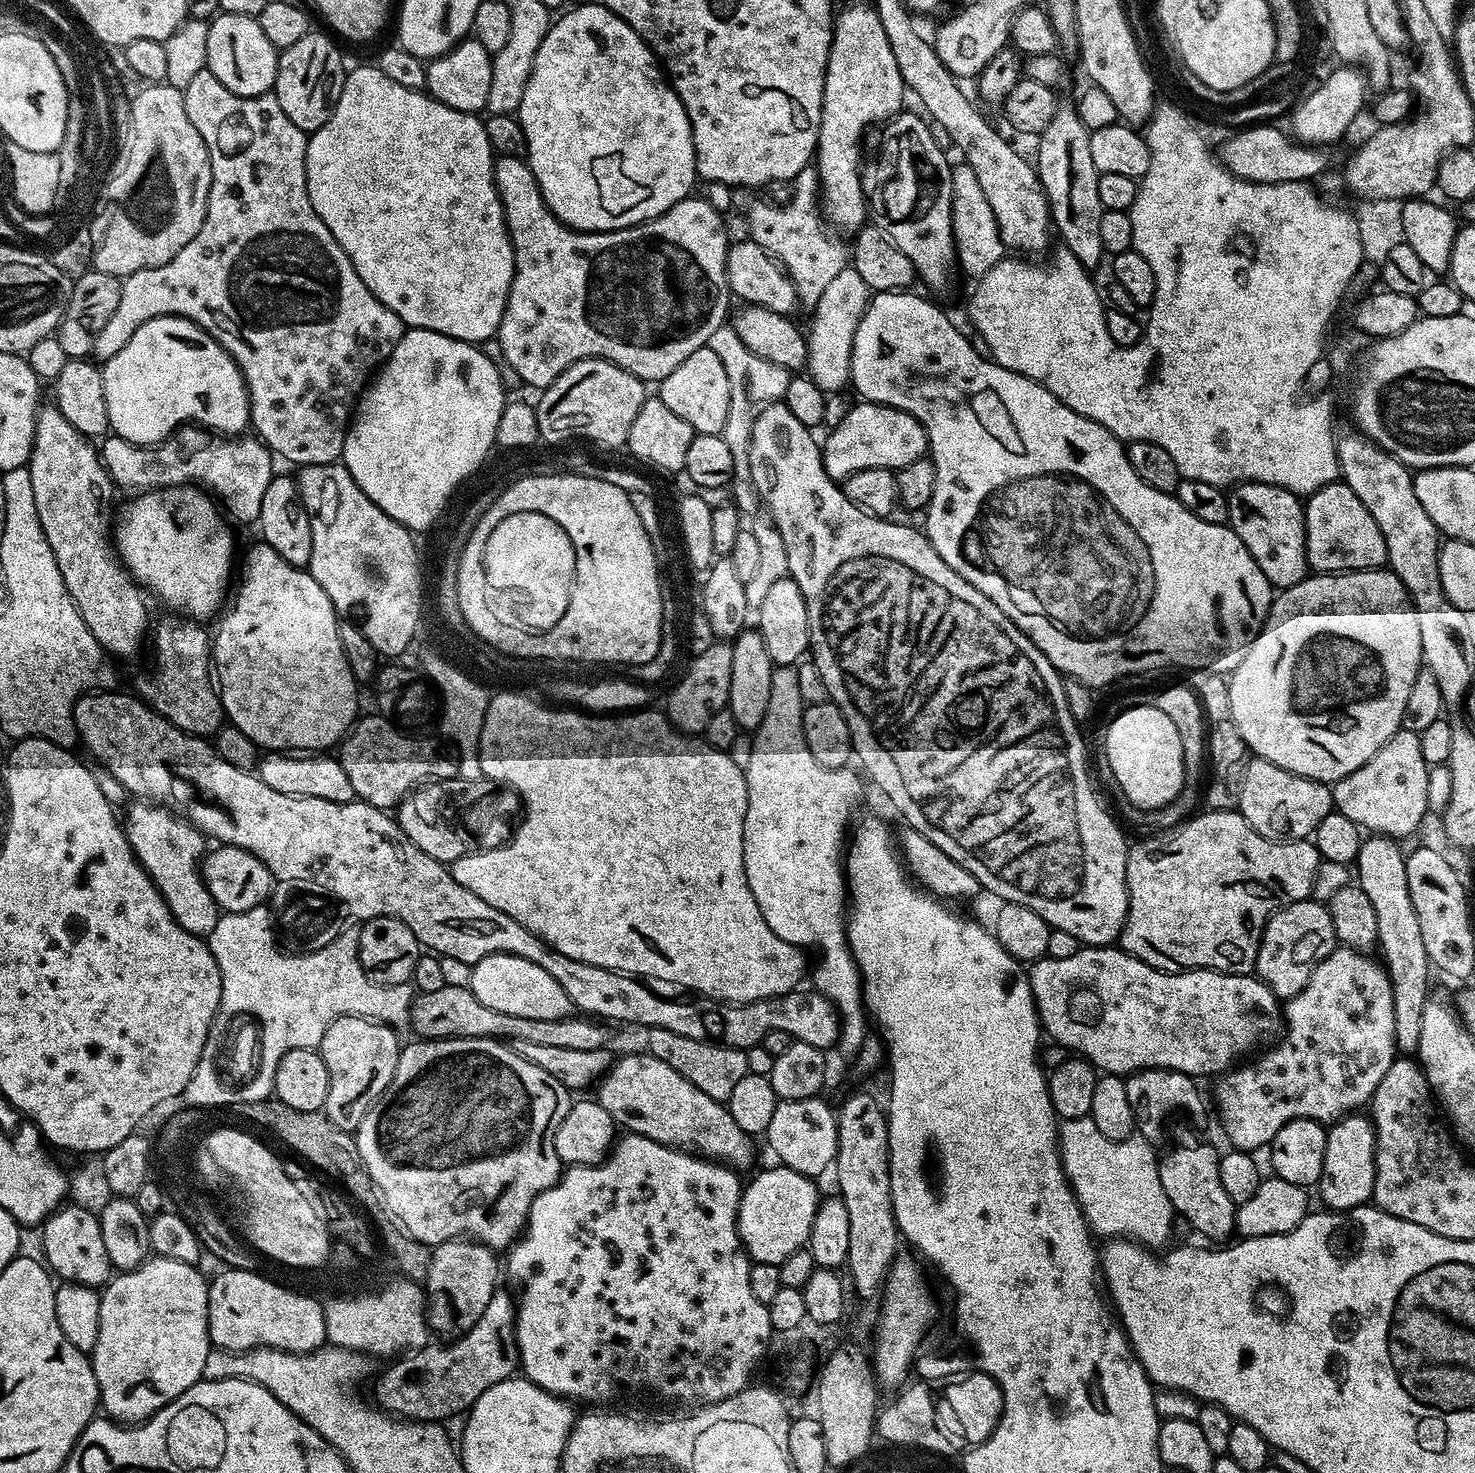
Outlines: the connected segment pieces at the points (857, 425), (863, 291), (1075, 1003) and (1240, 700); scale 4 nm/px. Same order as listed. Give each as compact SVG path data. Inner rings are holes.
M877 402L877 404L853 403L850 414L838 422L838 426L827 433L828 437L822 440L822 455L824 457L824 469L831 480L844 481L849 472L858 470L870 470L874 467L884 467L899 470L910 466L912 462L923 457L929 451L928 435L913 416L902 410L890 407L889 404Z
M847 266L828 283L822 298L818 299L811 313L812 325L806 328L808 342L807 375L825 394L841 391L852 375L852 339L858 330L858 322L870 303L870 289L858 275L858 270Z
M1084 946L1078 954L1070 954L1070 958L1054 958L1048 956L1043 960L1037 960L1031 965L1028 972L1028 981L1034 994L1036 1013L1040 1016L1040 1022L1045 1033L1053 1036L1052 1040L1065 1050L1071 1050L1087 1060L1093 1068L1104 1074L1111 1074L1121 1078L1134 1072L1142 1072L1145 1069L1167 1068L1170 1071L1184 1072L1193 1078L1200 1076L1212 1076L1223 1074L1237 1062L1243 1061L1244 1056L1251 1048L1263 1049L1271 1045L1282 1032L1282 1004L1276 999L1276 995L1261 982L1255 975L1235 976L1232 972L1216 972L1210 967L1201 966L1191 970L1165 970L1151 968L1146 962L1142 962L1136 956L1125 952L1119 946Z
M1390 570L1370 572L1342 572L1339 574L1312 574L1302 582L1283 589L1273 599L1272 609L1264 620L1264 629L1257 634L1254 642L1244 652L1242 662L1230 673L1228 693L1230 694L1230 724L1244 739L1244 747L1253 757L1274 762L1282 770L1305 776L1311 780L1335 782L1346 778L1358 766L1362 766L1394 735L1401 731L1403 711L1414 686L1415 676L1422 667L1422 638L1418 635L1418 614L1408 597L1408 591L1399 578Z

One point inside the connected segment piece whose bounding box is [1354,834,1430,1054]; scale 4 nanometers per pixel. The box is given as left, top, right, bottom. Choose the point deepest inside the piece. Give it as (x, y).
(1380, 864)

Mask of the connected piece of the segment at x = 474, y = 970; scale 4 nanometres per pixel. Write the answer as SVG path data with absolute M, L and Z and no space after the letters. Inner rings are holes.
M494 954L471 965L470 987L478 1002L505 1014L518 1014L518 1018L557 1020L573 1011L570 998L566 998L566 990L562 990L562 986L554 982L542 966L534 966L534 962L526 962L526 958L510 954Z

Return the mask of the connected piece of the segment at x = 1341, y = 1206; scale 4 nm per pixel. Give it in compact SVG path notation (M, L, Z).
M1349 1114L1328 1128L1326 1155L1322 1157L1322 1174L1318 1191L1325 1209L1349 1212L1351 1208L1367 1205L1374 1190L1376 1169L1376 1127L1364 1114Z

